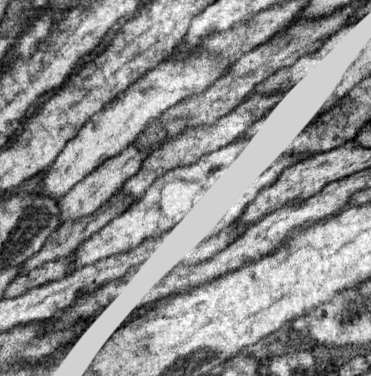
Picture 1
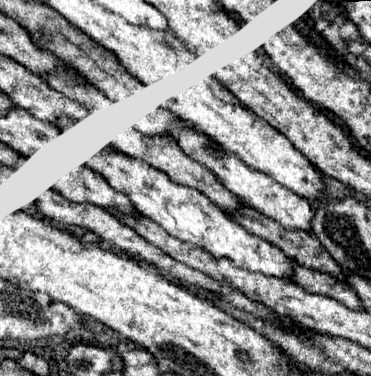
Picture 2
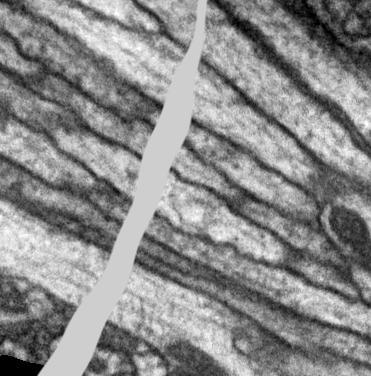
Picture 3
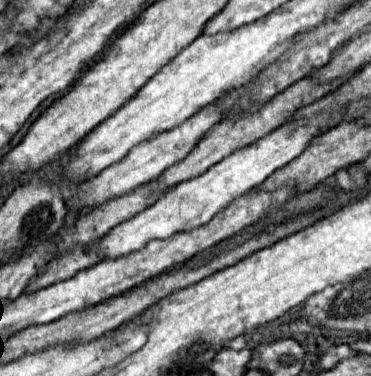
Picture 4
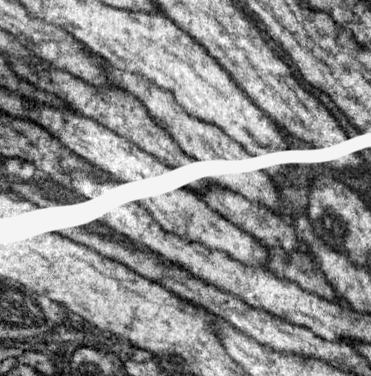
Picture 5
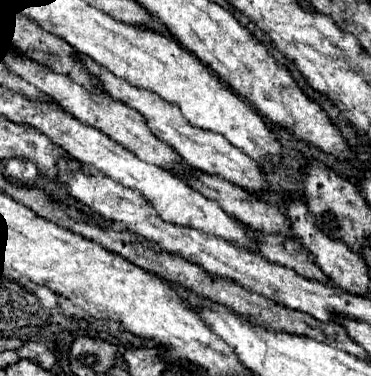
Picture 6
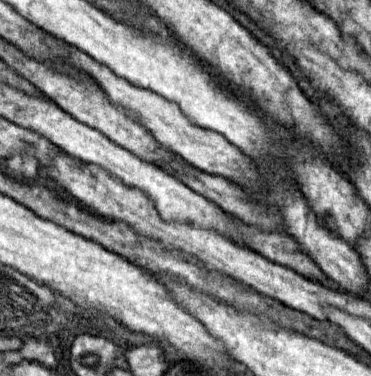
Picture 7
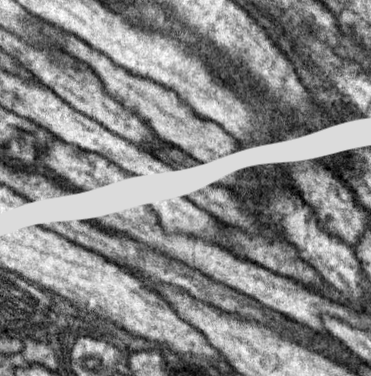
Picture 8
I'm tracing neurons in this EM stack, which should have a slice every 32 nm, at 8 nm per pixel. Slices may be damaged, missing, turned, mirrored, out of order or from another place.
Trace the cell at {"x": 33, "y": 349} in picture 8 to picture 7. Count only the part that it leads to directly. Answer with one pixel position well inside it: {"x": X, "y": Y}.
{"x": 34, "y": 350}

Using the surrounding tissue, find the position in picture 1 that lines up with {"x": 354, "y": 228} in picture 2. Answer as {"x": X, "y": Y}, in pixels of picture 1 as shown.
{"x": 19, "y": 219}

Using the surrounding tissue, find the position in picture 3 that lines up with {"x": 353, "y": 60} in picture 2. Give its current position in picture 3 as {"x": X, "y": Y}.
{"x": 356, "y": 54}

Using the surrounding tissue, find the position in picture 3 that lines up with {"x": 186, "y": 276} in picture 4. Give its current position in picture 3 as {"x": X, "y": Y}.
{"x": 194, "y": 280}

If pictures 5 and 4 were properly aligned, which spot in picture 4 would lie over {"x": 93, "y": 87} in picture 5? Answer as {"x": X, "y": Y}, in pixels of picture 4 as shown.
{"x": 274, "y": 96}

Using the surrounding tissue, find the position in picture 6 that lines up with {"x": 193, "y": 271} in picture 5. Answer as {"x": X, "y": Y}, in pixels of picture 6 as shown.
{"x": 190, "y": 260}

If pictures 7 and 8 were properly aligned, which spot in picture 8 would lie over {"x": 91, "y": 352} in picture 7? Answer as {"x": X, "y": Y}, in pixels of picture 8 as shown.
{"x": 92, "y": 356}

